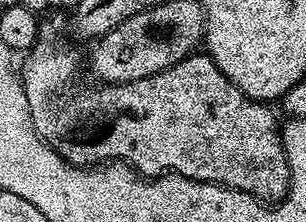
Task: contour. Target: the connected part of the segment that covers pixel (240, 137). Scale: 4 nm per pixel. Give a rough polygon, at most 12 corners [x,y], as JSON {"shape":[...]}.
{"shape":[[42,26],[20,68],[66,163],[112,161],[258,201],[289,191],[272,106],[208,53],[73,87]]}

